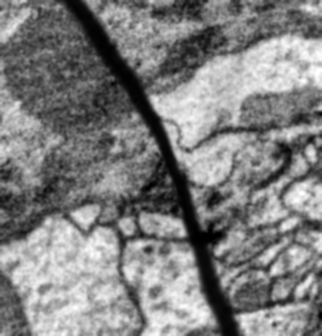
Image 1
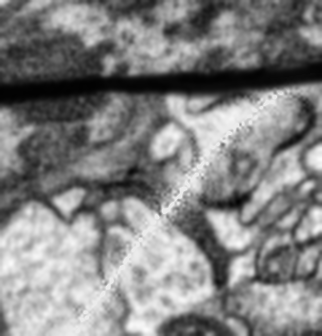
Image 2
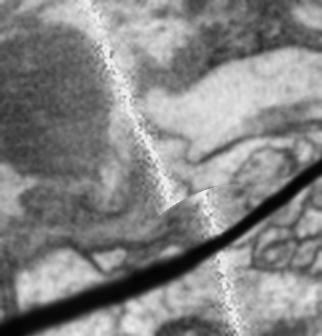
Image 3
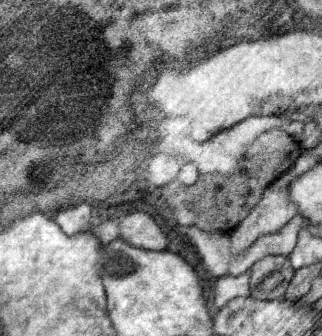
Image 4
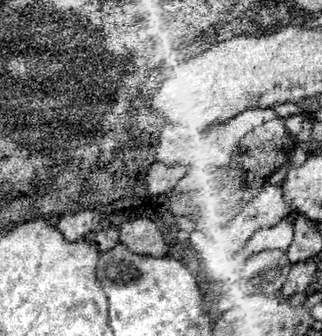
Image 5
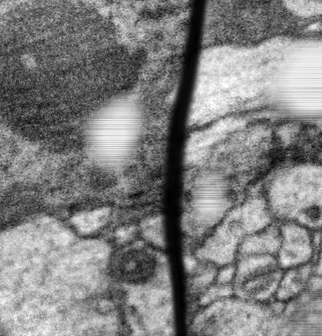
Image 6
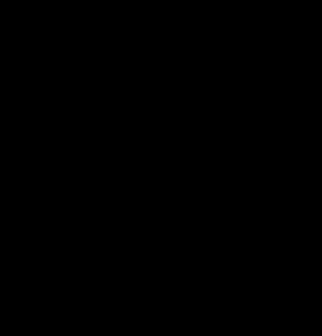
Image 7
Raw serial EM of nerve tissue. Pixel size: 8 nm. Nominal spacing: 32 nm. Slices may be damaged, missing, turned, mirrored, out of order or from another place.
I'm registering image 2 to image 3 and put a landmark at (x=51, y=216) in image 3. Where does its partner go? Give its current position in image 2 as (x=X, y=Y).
(x=47, y=162)

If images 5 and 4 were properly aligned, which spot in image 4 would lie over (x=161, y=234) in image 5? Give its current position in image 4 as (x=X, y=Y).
(x=158, y=228)

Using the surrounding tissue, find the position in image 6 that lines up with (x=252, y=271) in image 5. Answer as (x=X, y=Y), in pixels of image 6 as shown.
(x=245, y=277)

